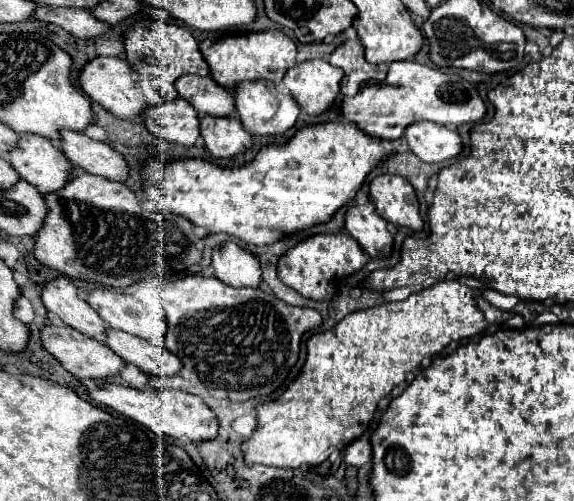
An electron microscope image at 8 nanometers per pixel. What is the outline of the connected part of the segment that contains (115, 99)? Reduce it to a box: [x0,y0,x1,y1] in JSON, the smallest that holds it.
[80,57,148,119]

